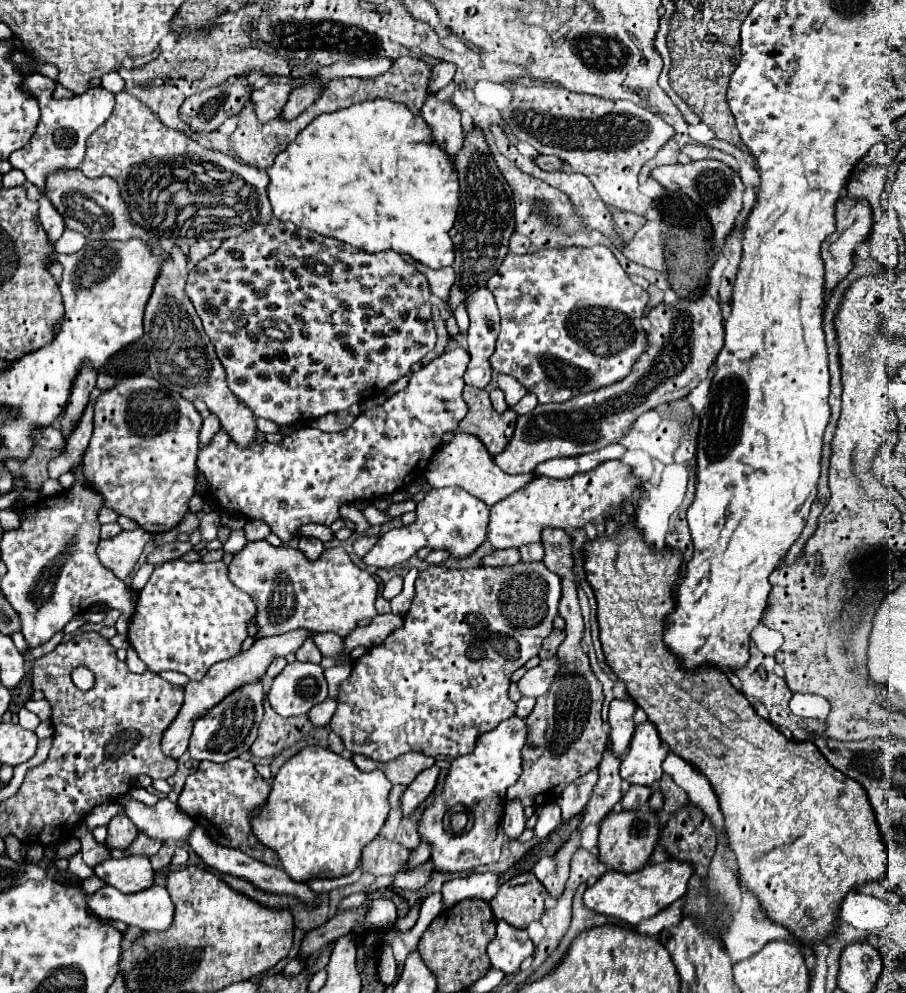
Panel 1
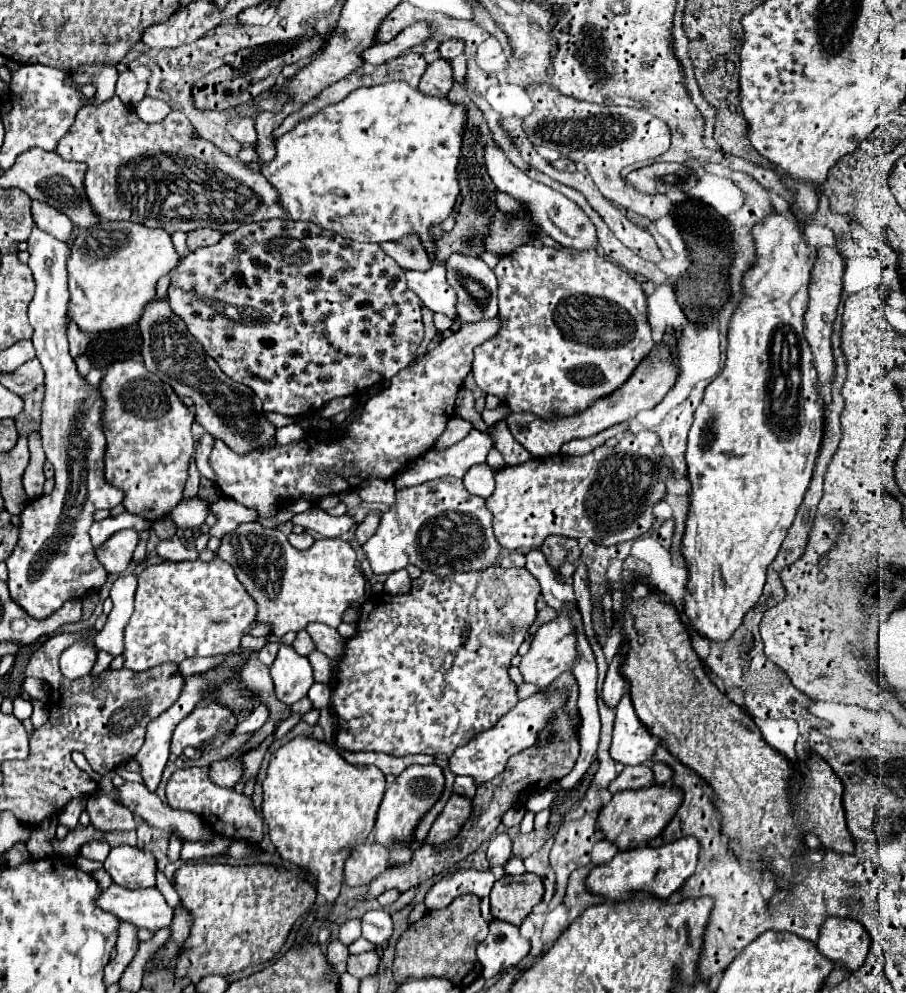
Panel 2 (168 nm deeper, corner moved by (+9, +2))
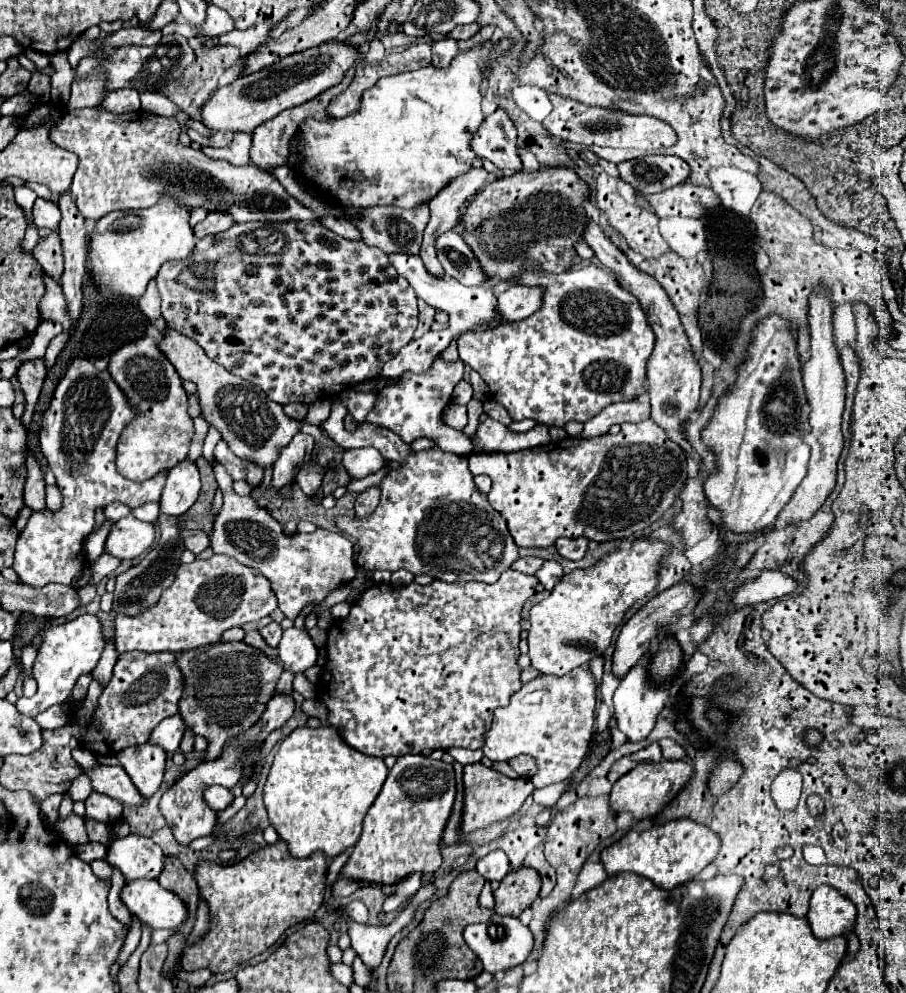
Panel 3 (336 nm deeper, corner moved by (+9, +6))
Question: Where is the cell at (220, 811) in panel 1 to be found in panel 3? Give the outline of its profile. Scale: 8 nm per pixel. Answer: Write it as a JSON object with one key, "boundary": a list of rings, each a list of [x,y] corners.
{"boundary":[[[209,786],[203,792],[203,800],[215,810],[215,812],[223,812],[233,804],[233,792],[225,786]]]}

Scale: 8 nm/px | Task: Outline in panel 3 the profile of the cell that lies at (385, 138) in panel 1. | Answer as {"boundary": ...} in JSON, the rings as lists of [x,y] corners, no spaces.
{"boundary":[[[501,40],[497,44],[491,44],[491,48],[485,48],[485,46],[477,46],[469,52],[459,52],[453,62],[447,66],[447,68],[433,68],[433,66],[427,66],[427,68],[421,68],[421,70],[415,70],[415,72],[403,72],[403,74],[395,74],[395,76],[385,76],[381,78],[373,88],[365,90],[363,92],[363,98],[361,98],[361,104],[359,104],[359,110],[351,112],[349,116],[345,118],[339,118],[339,120],[315,120],[315,118],[307,118],[305,122],[299,124],[299,130],[295,134],[295,152],[301,156],[301,162],[295,166],[297,172],[303,176],[303,180],[311,186],[315,186],[315,190],[321,190],[321,192],[327,192],[335,182],[339,182],[339,202],[341,206],[345,208],[375,208],[375,206],[399,206],[399,208],[409,208],[409,210],[415,210],[415,206],[421,206],[425,202],[429,202],[431,198],[435,198],[435,194],[439,194],[439,190],[443,190],[445,186],[449,186],[459,174],[465,174],[469,168],[471,168],[471,160],[475,158],[473,150],[471,150],[471,136],[475,134],[475,130],[479,128],[479,124],[483,122],[483,112],[481,112],[481,100],[483,100],[483,82],[485,82],[485,72],[489,70],[489,62],[495,58],[495,56],[503,56],[507,54],[511,42],[509,40]]]}

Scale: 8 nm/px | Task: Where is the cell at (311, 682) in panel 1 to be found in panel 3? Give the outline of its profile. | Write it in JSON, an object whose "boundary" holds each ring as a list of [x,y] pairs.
{"boundary":[[[287,628],[283,630],[283,638],[279,642],[279,662],[283,670],[291,670],[293,674],[305,672],[307,668],[315,666],[317,648],[311,642],[305,628]]]}

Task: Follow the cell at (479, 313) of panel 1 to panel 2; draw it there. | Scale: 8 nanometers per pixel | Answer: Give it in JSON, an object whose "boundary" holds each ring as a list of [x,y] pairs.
{"boundary":[[[453,252],[447,258],[445,268],[447,268],[447,282],[451,282],[451,286],[455,288],[459,296],[457,306],[459,306],[461,320],[473,322],[473,320],[493,318],[499,312],[497,310],[497,278],[481,256],[465,256],[465,254]]]}

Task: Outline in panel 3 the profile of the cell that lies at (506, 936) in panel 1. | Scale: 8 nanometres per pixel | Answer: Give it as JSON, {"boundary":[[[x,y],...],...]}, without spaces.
{"boundary":[[[493,914],[491,920],[485,924],[471,924],[465,928],[463,938],[465,938],[467,946],[481,958],[483,968],[491,974],[523,964],[527,960],[529,952],[533,950],[531,930],[527,926],[523,926],[523,922],[519,918],[511,918],[511,916]]]}

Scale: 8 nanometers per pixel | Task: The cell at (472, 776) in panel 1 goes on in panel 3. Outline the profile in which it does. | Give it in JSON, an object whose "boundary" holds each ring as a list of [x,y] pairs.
{"boundary":[[[583,666],[561,678],[537,676],[523,684],[523,688],[511,698],[509,706],[497,708],[491,730],[485,734],[483,754],[493,760],[509,760],[517,754],[529,754],[537,760],[537,773],[531,778],[535,788],[545,788],[567,780],[587,754],[593,734],[593,710],[595,710],[595,680]]]}

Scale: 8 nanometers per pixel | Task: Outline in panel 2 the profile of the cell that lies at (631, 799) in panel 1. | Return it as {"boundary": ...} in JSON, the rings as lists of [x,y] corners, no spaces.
{"boundary":[[[645,764],[639,766],[625,766],[625,770],[609,784],[609,792],[621,792],[621,790],[635,790],[653,784],[653,770]]]}

